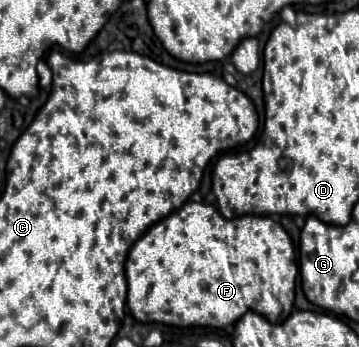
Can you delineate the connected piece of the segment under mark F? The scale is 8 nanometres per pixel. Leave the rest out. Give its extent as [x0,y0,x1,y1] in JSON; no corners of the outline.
[126,201,298,329]

